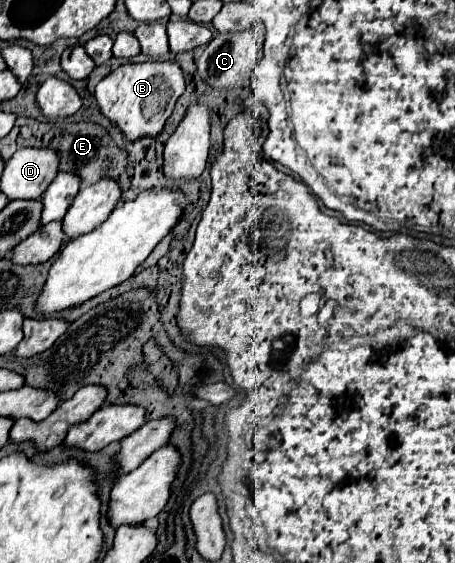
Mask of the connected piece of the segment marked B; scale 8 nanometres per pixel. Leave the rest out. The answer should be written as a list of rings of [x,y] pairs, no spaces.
[[[145,61],[125,63],[103,77],[95,87],[99,109],[105,117],[117,123],[117,127],[129,137],[139,139],[143,135],[157,137],[169,119],[175,101],[185,91],[185,77],[175,61]]]

